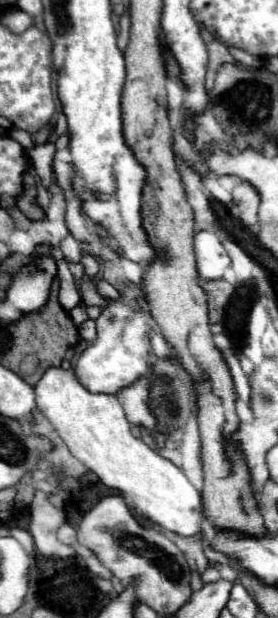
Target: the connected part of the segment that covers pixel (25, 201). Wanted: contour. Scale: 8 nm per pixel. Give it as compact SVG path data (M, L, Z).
M24 174L24 194L18 198L18 208L30 220L44 220L44 210L36 202L36 180L32 174Z

